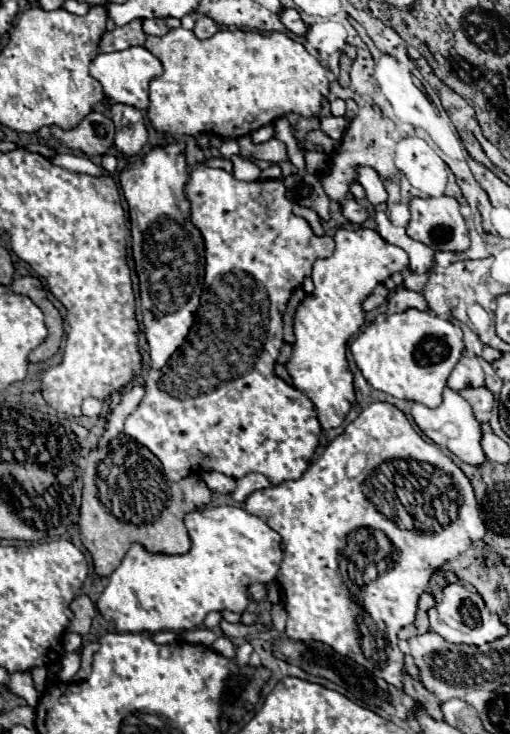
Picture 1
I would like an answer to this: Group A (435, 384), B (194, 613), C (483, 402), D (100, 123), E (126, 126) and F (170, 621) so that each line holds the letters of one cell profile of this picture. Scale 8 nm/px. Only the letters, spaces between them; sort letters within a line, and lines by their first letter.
A
B F
C
D
E

